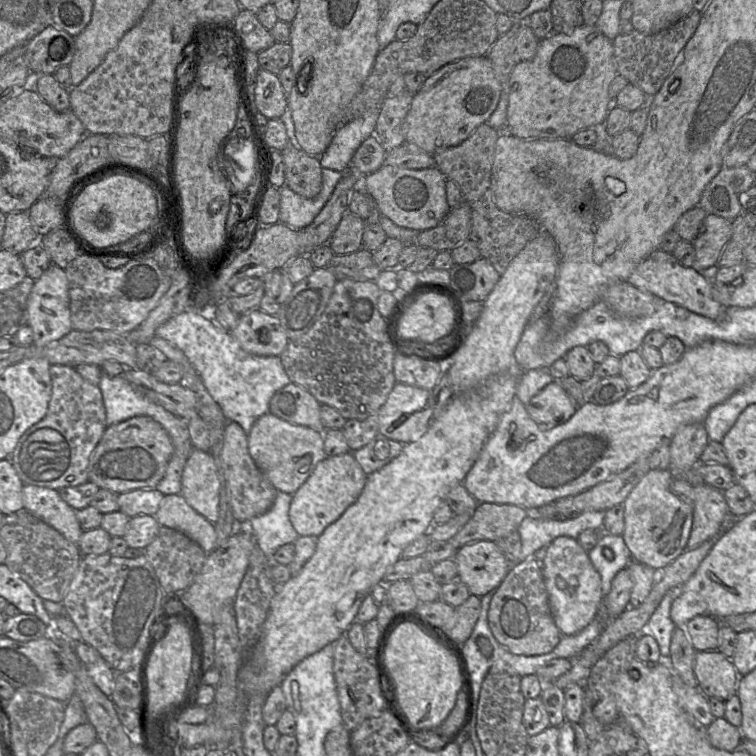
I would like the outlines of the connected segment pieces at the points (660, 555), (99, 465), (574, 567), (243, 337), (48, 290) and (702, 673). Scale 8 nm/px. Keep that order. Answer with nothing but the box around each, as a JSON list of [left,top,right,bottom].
[[623,469,693,572],[88,416,174,494],[540,536,603,636],[230,308,289,356],[27,265,72,346],[694,650,740,701]]

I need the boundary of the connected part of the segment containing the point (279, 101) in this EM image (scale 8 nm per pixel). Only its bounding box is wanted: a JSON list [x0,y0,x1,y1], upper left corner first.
[255,69,288,119]

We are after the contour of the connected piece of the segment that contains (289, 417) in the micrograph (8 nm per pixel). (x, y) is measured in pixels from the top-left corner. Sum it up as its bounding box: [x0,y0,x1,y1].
[269,382,324,433]

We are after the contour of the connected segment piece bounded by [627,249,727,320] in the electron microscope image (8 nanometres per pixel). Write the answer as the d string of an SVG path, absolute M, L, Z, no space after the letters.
M659 249L651 253L632 271L627 282L664 299L666 302L684 307L691 313L712 320L720 320L727 308L713 298L711 281L693 267L683 266L672 253L666 253Z

